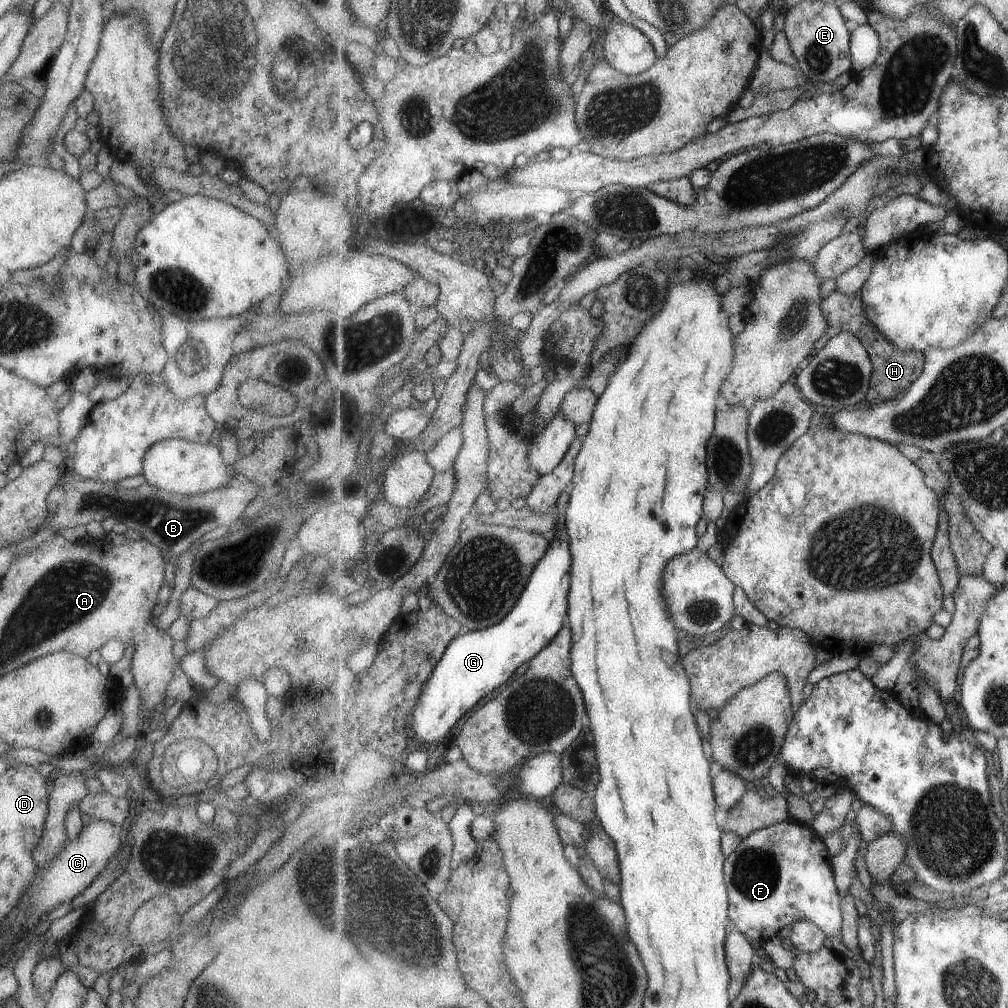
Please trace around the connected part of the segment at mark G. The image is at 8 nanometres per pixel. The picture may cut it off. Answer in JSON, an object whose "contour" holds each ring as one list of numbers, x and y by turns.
{"contour":[[566,528,552,532,551,544,543,559,538,562,526,590,522,592,515,608,501,622,489,628,460,634,447,647,445,654,441,657,439,664,432,670,431,678,427,681,423,694,420,696,419,704,412,713,411,726,417,742,433,744,441,743,443,738,449,734,449,730,487,694,507,684,515,675,515,670,525,664,531,663,544,648,547,648,553,639,560,633,569,612,569,590,571,590,571,552,569,552,569,536]]}

